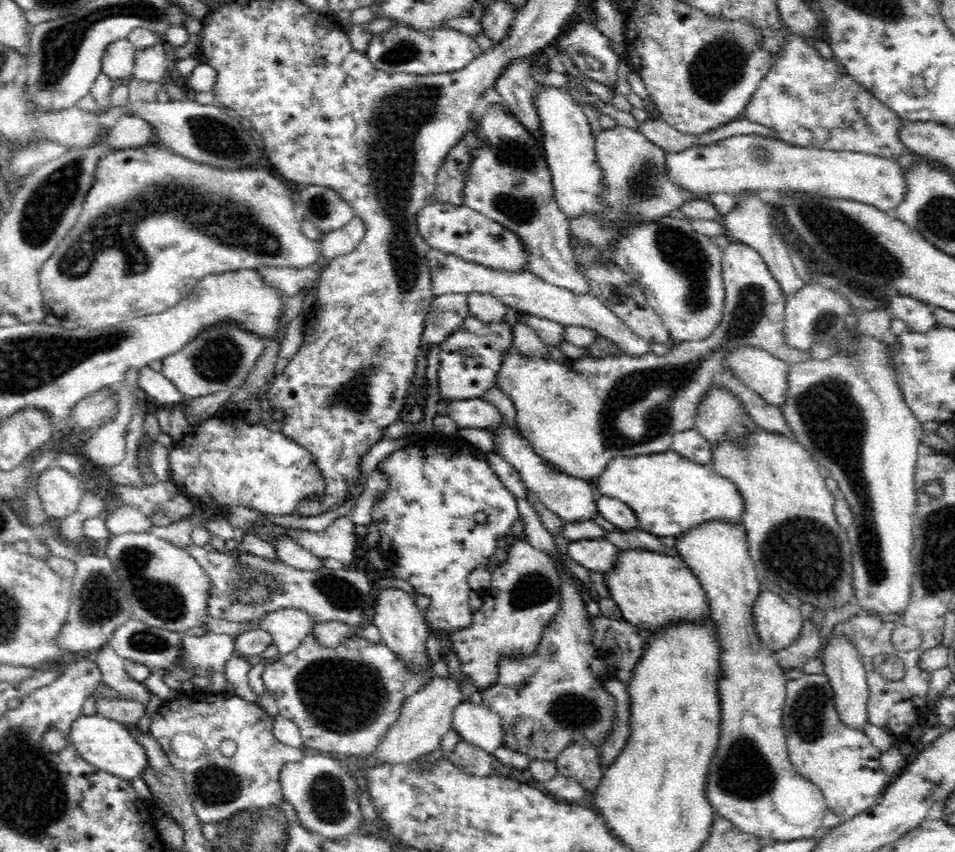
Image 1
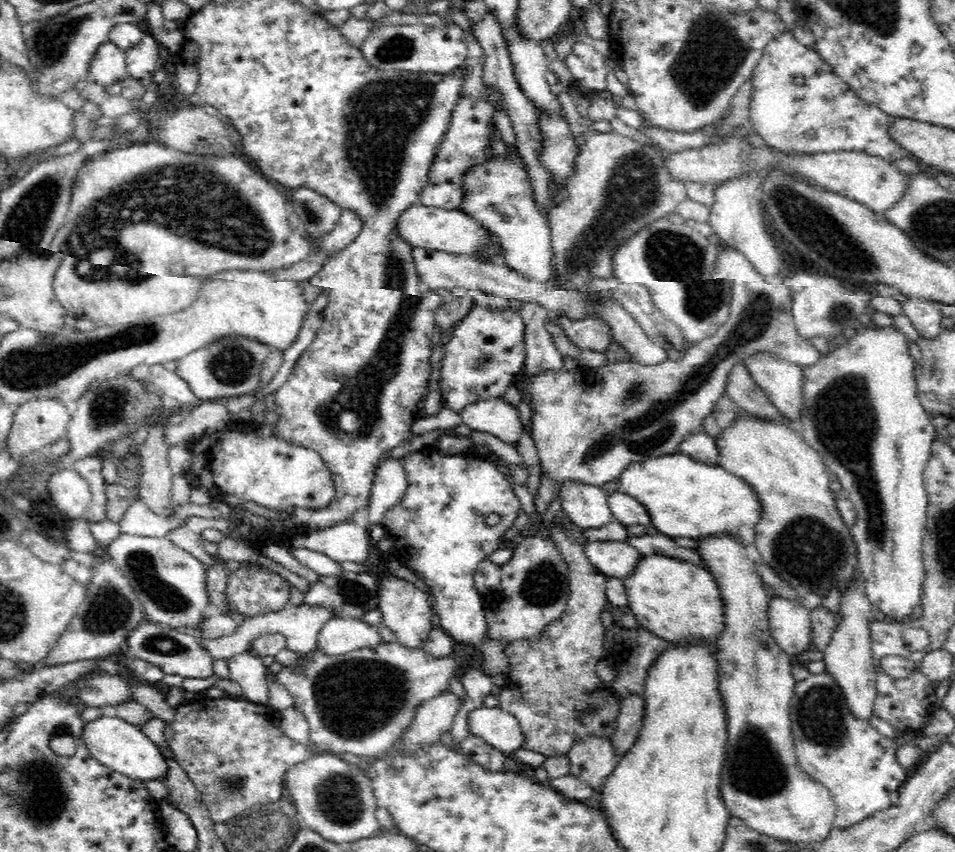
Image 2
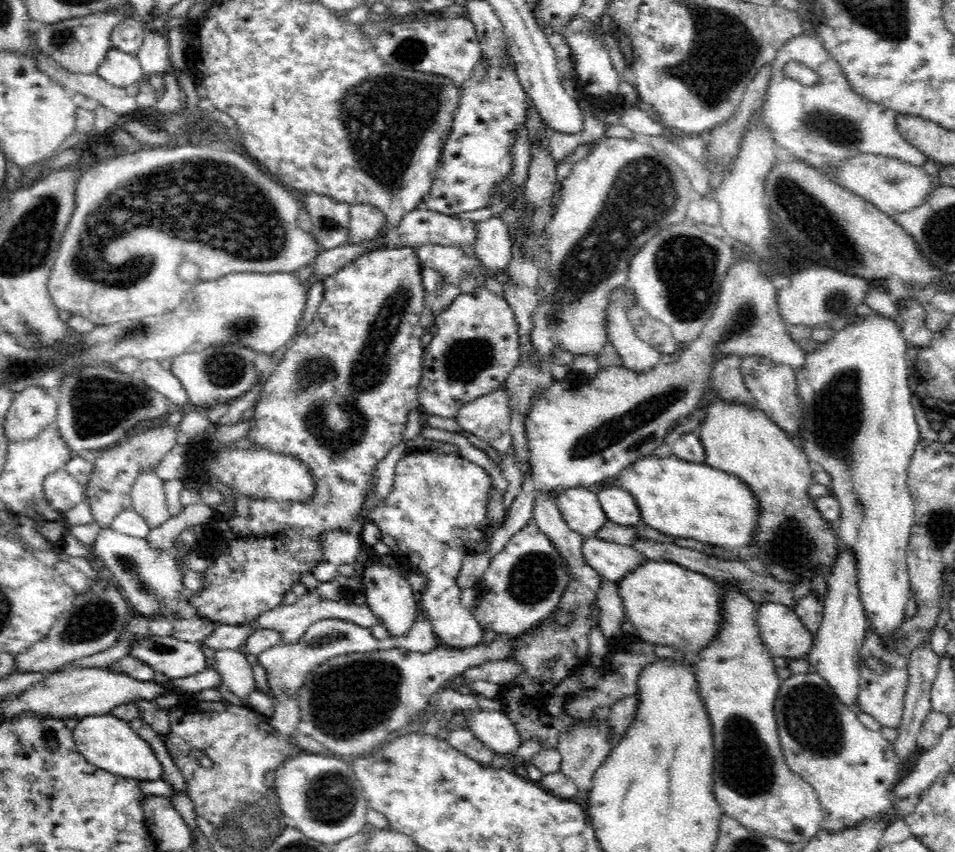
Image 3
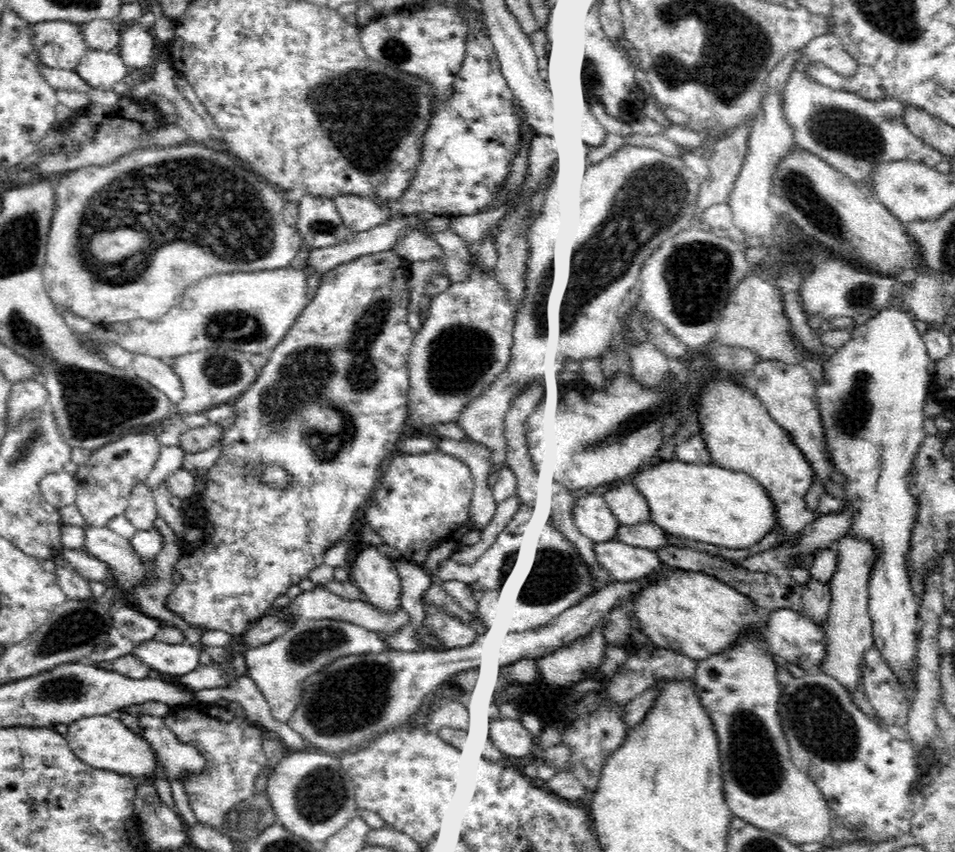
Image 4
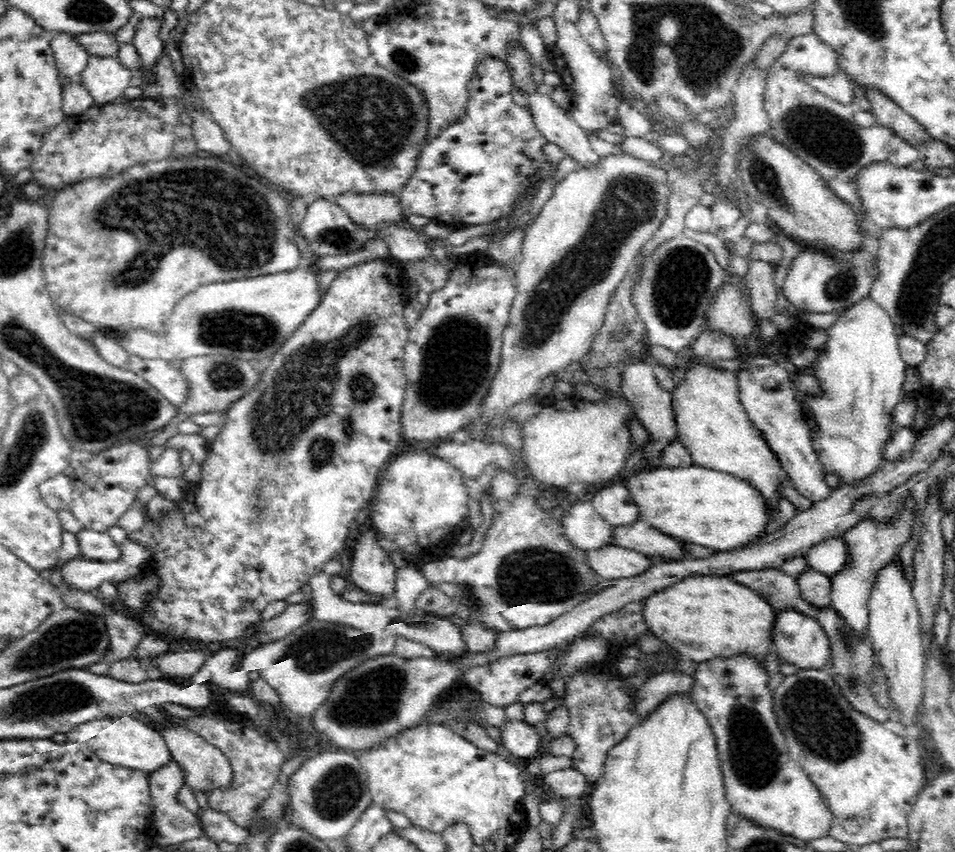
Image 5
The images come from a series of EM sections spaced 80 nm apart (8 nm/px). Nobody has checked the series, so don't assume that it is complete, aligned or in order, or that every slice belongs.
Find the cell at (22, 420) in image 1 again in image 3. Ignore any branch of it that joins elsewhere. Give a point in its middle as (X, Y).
(33, 409)

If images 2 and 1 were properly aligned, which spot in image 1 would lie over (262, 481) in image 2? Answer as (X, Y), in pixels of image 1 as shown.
(251, 480)

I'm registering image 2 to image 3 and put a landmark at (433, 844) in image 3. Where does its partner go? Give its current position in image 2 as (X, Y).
(444, 845)

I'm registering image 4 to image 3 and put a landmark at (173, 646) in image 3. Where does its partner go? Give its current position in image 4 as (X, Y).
(165, 645)

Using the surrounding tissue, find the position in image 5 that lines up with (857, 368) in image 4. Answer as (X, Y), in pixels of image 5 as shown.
(833, 369)

